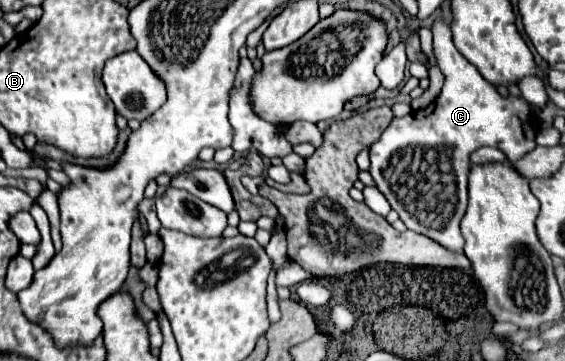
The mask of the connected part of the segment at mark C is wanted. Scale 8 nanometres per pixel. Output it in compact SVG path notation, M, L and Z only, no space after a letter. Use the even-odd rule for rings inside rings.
M436 20L432 34L434 56L446 76L444 88L426 108L390 122L380 140L370 146L370 174L410 230L436 240L448 250L460 252L464 248L460 218L468 202L470 152L480 146L494 146L502 150L510 162L516 162L536 148L538 118L524 98L512 94L500 96L500 92L480 76L476 66L456 50L448 24Z

